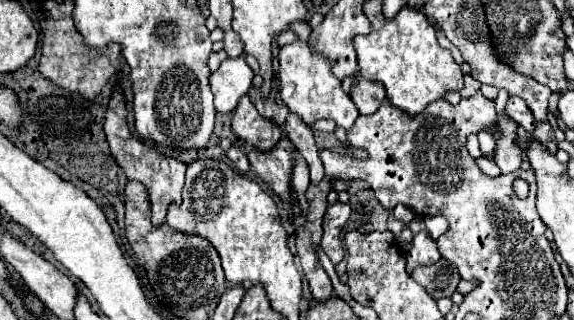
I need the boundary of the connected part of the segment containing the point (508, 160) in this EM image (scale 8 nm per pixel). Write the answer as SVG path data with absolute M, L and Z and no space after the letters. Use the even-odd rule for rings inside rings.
M507 116L497 118L497 126L501 128L501 136L497 138L497 150L495 150L495 162L501 168L501 172L515 172L521 166L521 148L515 144L515 132L517 122L513 122Z

